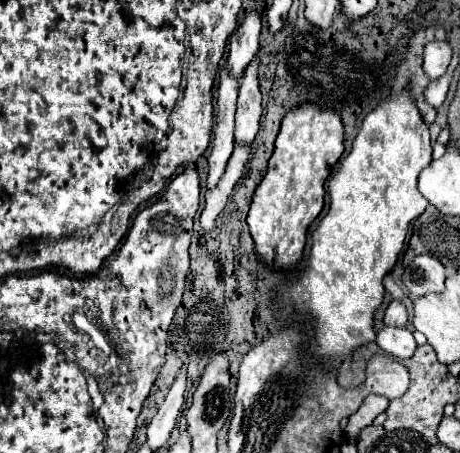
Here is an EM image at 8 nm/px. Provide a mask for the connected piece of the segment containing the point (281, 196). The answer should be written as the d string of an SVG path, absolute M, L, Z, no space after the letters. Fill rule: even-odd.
M305 102L283 118L267 174L253 194L247 216L255 250L267 266L289 268L301 260L307 230L323 210L325 180L345 150L343 142L343 120L335 110L321 110L313 102Z

